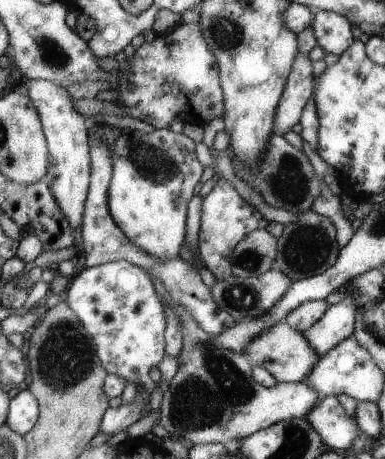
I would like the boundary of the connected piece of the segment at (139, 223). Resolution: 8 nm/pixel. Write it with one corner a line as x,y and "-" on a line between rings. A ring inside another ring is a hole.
121,129
122,135
113,142
112,178
108,208
113,221
141,250
157,260
173,260
180,256
185,240
187,204
194,199
203,166
195,156
195,142
183,133
155,129
146,134
141,130

